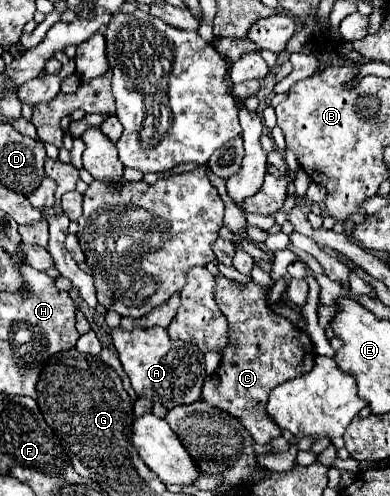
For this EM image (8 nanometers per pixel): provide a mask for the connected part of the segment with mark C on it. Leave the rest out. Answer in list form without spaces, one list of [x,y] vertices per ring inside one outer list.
[[[223,274],[215,276],[215,300],[219,304],[219,310],[229,320],[229,344],[221,350],[219,366],[203,384],[203,400],[209,402],[211,406],[217,406],[223,412],[231,412],[231,416],[235,416],[259,444],[267,444],[269,440],[281,436],[279,426],[273,424],[273,420],[267,416],[267,410],[265,410],[269,392],[275,386],[279,386],[283,380],[287,382],[291,378],[307,374],[311,370],[311,366],[315,364],[315,348],[313,348],[309,334],[299,330],[289,320],[275,316],[263,302],[265,294],[267,294],[267,290],[255,282],[249,282],[243,286],[243,284],[237,284],[229,278],[225,278]]]

